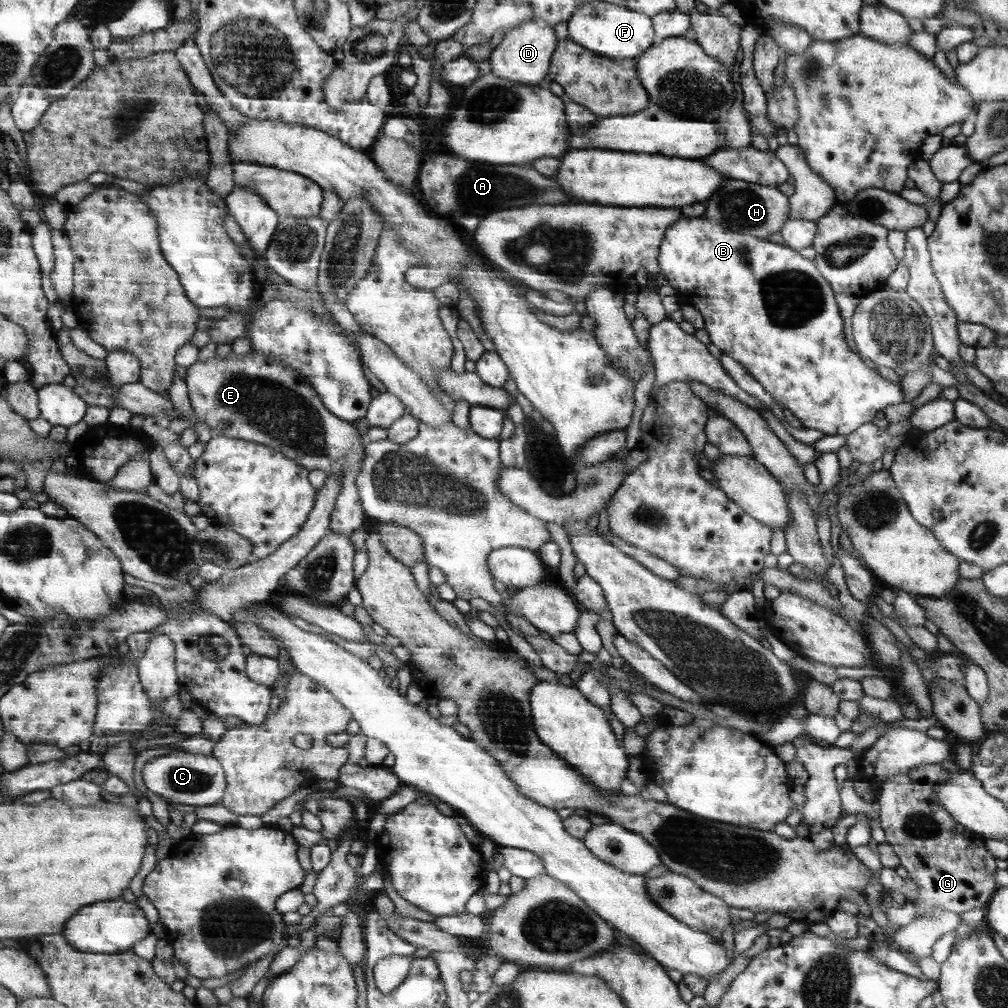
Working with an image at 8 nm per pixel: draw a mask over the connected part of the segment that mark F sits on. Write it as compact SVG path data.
M603 1L579 5L566 22L566 29L566 38L571 42L585 47L585 50L590 50L595 55L617 61L634 60L655 43L655 31L652 29L652 21L648 15Z

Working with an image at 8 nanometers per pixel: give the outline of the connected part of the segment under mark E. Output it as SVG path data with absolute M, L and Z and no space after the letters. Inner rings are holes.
M250 350L242 357L231 353L222 359L215 355L208 361L197 361L192 367L185 369L185 383L192 409L200 420L208 423L213 437L227 435L229 438L263 443L288 455L306 469L323 470L327 475L339 473L344 487L332 516L332 532L350 537L365 524L367 514L360 491L357 490L356 478L360 476L360 464L367 453L367 441L360 436L360 431L354 423L345 422L345 419L328 410L316 388L305 377L281 361L269 359L255 350Z

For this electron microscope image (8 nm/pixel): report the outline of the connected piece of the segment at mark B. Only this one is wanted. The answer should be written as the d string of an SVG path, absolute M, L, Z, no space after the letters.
M680 217L665 231L664 240L661 241L659 257L657 263L660 264L660 281L666 282L670 288L673 288L674 295L679 301L679 305L692 306L703 317L703 328L709 336L710 344L718 348L721 355L727 355L736 360L773 398L776 403L783 406L799 420L805 429L813 428L819 430L824 435L833 436L833 434L851 434L854 430L860 428L866 422L869 422L877 410L883 411L885 406L909 402L910 395L904 394L900 382L889 382L879 373L875 374L871 368L867 368L857 354L853 354L843 338L843 320L837 310L837 304L833 300L833 290L824 280L820 272L816 270L816 264L811 259L805 259L796 254L796 251L778 245L767 239L760 239L754 235L739 234L723 227L720 223L712 222L711 219L701 217Z

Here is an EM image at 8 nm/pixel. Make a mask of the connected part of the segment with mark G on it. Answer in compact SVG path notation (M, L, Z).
M929 764L889 778L876 798L879 806L879 824L884 832L884 842L898 856L900 865L918 887L917 899L911 903L916 908L914 919L937 907L962 913L972 908L984 909L998 886L990 874L995 871L995 859L984 846L983 836L953 820L941 807L935 791L937 784L949 778L940 766Z

